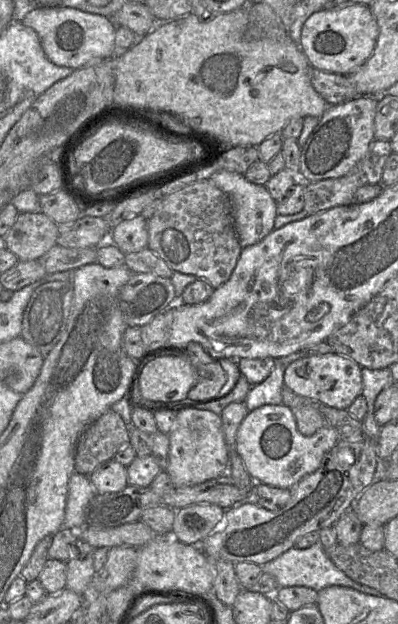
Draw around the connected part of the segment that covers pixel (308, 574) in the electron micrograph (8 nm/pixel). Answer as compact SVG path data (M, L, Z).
M319 540L314 545L306 549L292 547L277 558L265 563L261 567L263 573L268 573L274 576L279 588L304 586L319 592L325 587L336 585L349 587L367 595L377 597L382 596L376 589L355 582L342 570L337 568L327 556L325 549Z

